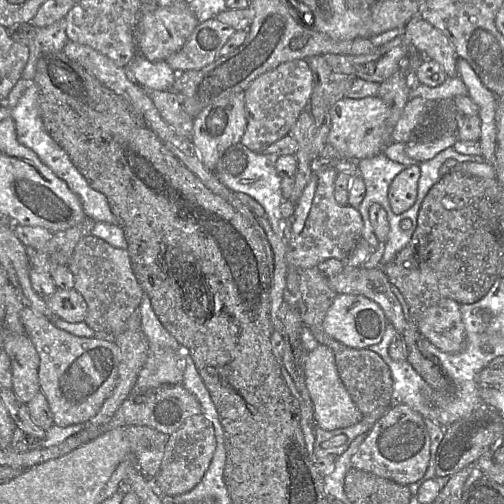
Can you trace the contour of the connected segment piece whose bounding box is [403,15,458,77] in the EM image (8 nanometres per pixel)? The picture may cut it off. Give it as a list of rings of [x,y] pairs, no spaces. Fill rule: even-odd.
[[[419,15],[409,20],[403,35],[412,51],[438,62],[448,77],[458,75],[458,56],[449,39]]]

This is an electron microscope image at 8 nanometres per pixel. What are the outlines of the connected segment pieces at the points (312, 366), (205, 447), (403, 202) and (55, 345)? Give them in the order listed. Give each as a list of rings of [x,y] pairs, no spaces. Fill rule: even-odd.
[[[318,345],[309,351],[305,363],[306,385],[314,406],[314,422],[325,430],[335,430],[355,425],[362,421],[359,411],[343,385],[335,363],[333,352],[326,345]]]
[[[202,413],[188,418],[168,437],[159,473],[153,481],[157,492],[166,499],[192,490],[208,470],[215,450],[213,423]]]
[[[419,162],[401,171],[391,182],[388,198],[392,211],[399,215],[413,206],[418,194]]]
[[[29,307],[22,309],[21,321],[25,334],[30,338],[39,355],[38,383],[47,398],[54,423],[59,427],[84,424],[98,413],[115,387],[120,359],[118,345],[113,341],[113,338],[75,336],[56,327],[48,318]]]

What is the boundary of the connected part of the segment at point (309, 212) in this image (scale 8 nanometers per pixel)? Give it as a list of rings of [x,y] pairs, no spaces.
[[[334,167],[314,171],[295,205],[286,238],[288,268],[317,267],[324,260],[335,258],[346,262],[362,238],[363,221],[358,209],[349,204],[340,205],[334,197],[334,184],[338,175]]]

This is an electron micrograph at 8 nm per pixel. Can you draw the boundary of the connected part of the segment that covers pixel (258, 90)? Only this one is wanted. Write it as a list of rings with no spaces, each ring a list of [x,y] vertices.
[[[307,59],[284,62],[258,76],[244,91],[246,130],[240,142],[254,152],[261,152],[288,135],[301,112],[308,108],[313,89]]]

